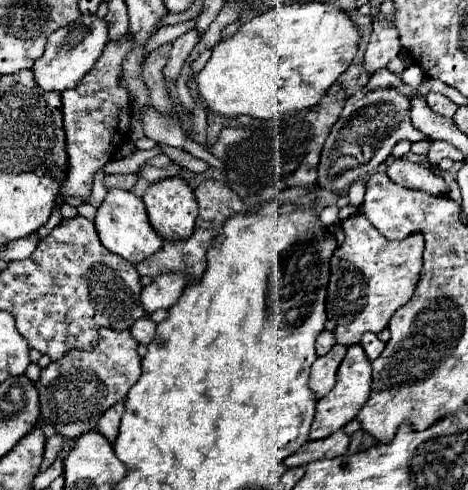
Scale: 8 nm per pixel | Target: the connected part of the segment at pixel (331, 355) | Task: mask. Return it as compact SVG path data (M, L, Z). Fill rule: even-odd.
M334 344L328 354L318 356L314 360L312 370L310 370L310 388L316 392L318 398L322 398L324 394L328 394L330 388L334 386L338 366L340 366L346 350L348 350L348 346Z

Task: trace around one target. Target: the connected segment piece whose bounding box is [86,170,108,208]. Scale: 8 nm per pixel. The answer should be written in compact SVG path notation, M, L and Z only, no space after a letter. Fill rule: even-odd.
M98 170L98 174L96 174L96 178L94 178L94 186L92 186L92 192L90 192L90 200L86 200L88 204L92 204L94 208L98 208L100 204L102 204L102 200L104 200L104 196L106 196L106 188L104 188L104 184L102 184L102 178L104 178L104 174L102 174L102 170Z

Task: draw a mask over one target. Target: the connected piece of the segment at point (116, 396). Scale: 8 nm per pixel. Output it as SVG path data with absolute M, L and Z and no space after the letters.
M98 328L98 342L94 350L72 348L60 360L50 362L50 366L42 370L38 380L42 420L46 420L46 424L56 428L56 432L64 438L64 444L82 436L88 430L96 430L96 422L100 420L100 416L114 404L126 400L128 390L132 388L132 384L136 384L140 376L140 364L142 364L142 358L138 356L138 342L130 330L118 332L110 328Z

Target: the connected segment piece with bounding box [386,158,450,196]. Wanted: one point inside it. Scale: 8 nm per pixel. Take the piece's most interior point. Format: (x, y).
(409, 174)

